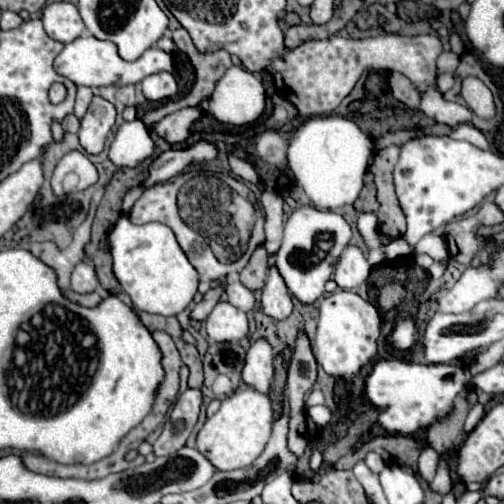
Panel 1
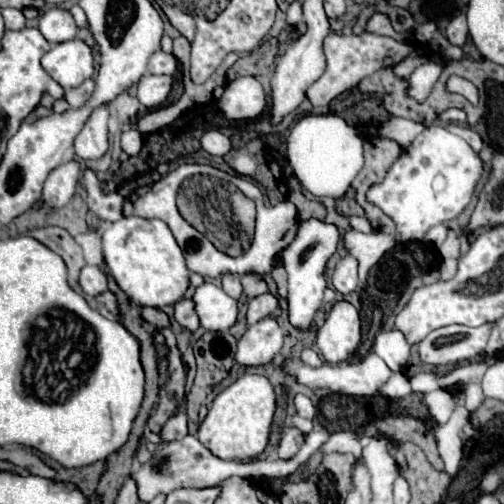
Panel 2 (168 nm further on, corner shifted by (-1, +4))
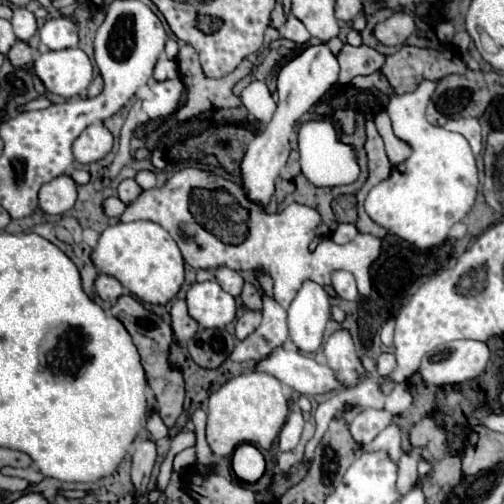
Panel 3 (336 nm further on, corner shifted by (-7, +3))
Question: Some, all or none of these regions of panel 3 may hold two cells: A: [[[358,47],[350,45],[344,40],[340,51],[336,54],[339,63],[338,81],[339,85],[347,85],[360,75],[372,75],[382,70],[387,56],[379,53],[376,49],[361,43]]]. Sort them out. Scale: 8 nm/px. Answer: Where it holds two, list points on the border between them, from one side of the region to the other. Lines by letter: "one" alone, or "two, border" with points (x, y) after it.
A: one

